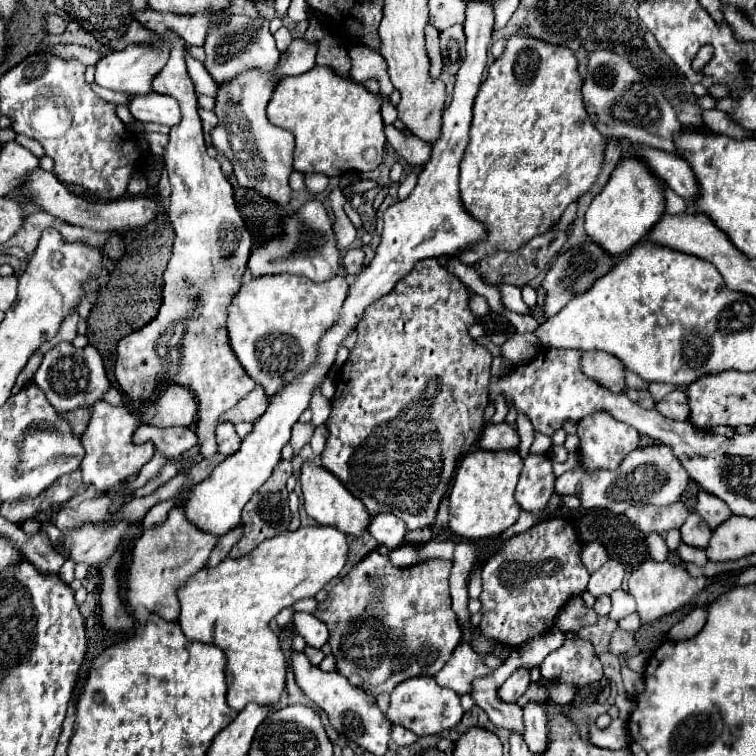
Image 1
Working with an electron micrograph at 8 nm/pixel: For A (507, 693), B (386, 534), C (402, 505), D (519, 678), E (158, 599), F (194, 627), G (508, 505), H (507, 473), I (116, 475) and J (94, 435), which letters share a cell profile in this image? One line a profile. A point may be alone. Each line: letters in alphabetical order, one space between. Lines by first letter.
A D
B
C
E
F
G H
I J

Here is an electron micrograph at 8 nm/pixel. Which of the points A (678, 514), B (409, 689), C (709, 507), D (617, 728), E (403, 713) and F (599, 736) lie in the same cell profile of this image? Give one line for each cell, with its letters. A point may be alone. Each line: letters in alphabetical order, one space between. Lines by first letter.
A
B E
C
D F

